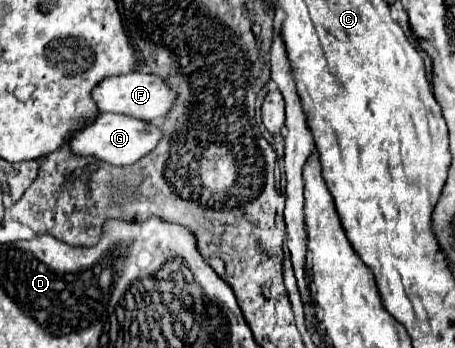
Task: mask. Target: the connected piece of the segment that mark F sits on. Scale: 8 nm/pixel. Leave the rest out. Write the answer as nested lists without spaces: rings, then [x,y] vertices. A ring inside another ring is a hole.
[[[130,72],[126,76],[106,78],[104,82],[100,82],[92,90],[92,96],[94,96],[94,100],[102,112],[128,114],[128,116],[134,116],[140,120],[162,120],[162,118],[166,118],[166,114],[174,106],[174,98],[176,98],[176,94],[168,86],[168,82],[164,82],[156,74],[142,74],[142,72]]]

